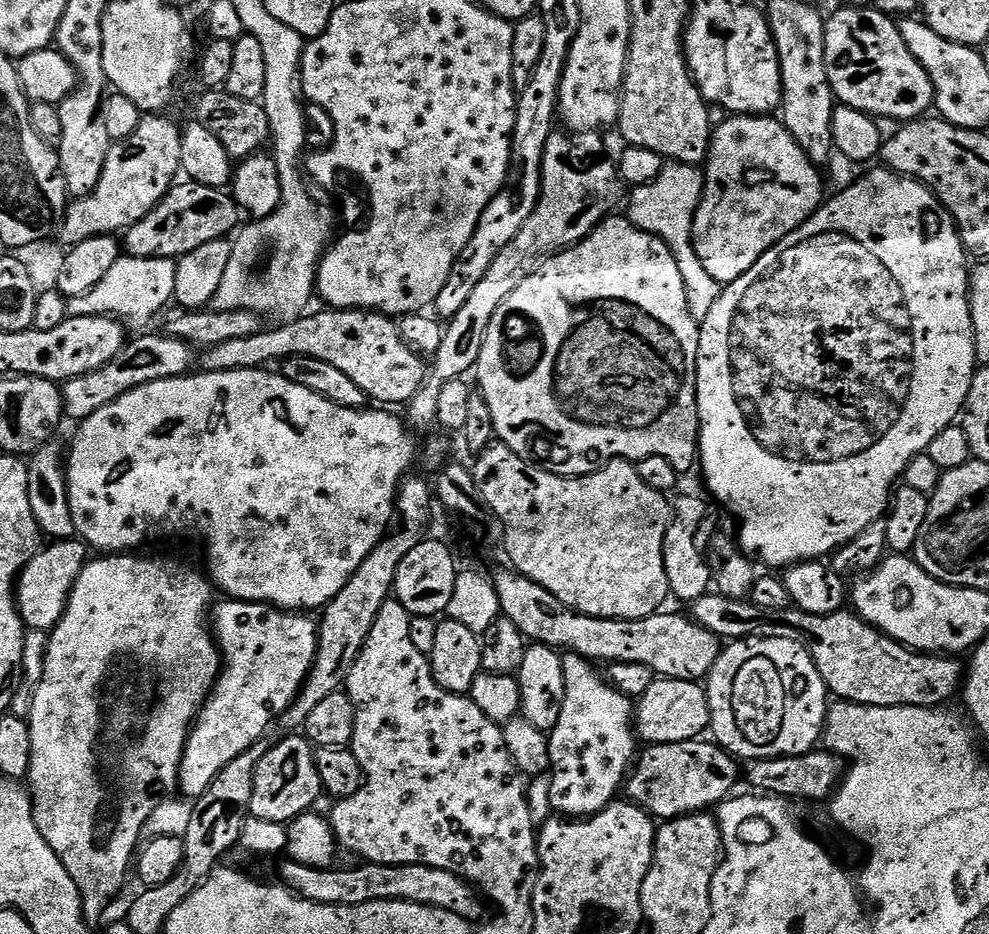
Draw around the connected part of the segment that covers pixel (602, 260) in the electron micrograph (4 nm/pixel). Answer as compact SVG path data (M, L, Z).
M609 215L600 223L586 239L575 244L573 248L558 253L542 265L502 306L498 306L498 314L490 322L490 330L486 334L486 342L482 346L482 354L474 369L474 377L480 383L479 395L486 398L486 406L490 406L490 414L494 422L494 430L499 443L505 444L514 454L524 460L539 464L548 472L559 476L590 476L599 472L611 460L627 460L639 462L657 456L666 458L674 466L674 470L687 474L698 464L700 451L700 415L696 401L696 363L700 349L700 324L690 314L690 302L686 294L686 282L682 282L682 270L678 270L678 262L674 254L656 236L635 228L631 220L623 215Z

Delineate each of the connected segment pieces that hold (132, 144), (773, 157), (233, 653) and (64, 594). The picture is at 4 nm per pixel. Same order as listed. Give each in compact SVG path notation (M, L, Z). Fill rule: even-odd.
M168 114L141 119L138 130L128 140L111 145L108 161L104 169L99 169L100 181L92 195L73 199L69 203L58 233L59 243L75 246L95 236L123 234L146 218L150 210L161 204L181 175L183 142L181 125L176 125Z
M735 114L727 119L725 124L717 123L712 133L704 172L704 196L696 211L692 231L692 241L702 266L706 266L706 272L721 286L733 284L745 276L775 244L788 239L794 229L802 227L825 199L821 169L813 164L779 119L771 115Z
M224 598L221 601L210 612L210 631L222 657L220 676L194 722L188 745L184 748L184 758L180 763L178 788L188 798L205 796L224 768L269 735L268 727L283 716L299 696L311 674L316 652L319 650L318 624L315 619L312 621L308 617L311 615L281 610L270 604L252 604L249 600Z
M73 538L49 543L31 562L24 567L18 577L16 602L29 629L51 633L52 629L64 617L68 608L68 599L72 596L74 586L90 559L90 549L83 540Z

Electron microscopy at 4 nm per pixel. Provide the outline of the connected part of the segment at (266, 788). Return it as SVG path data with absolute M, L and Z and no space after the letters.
M292 734L280 745L272 746L265 757L257 764L254 774L254 784L252 792L251 815L258 820L274 822L275 824L287 825L307 813L312 803L324 792L324 784L320 781L318 766L316 765L316 754L313 745L309 743L303 735Z

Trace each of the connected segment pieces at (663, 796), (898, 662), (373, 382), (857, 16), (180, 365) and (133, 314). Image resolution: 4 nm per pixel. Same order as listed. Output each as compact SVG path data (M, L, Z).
M697 738L673 744L651 745L647 749L649 752L645 756L643 753L635 761L626 781L627 799L660 822L704 814L723 804L737 791L736 783L742 780L742 768L719 744L707 744L706 741Z
M709 594L698 598L697 600L691 601L690 611L691 619L695 620L696 623L703 626L706 630L710 630L713 634L721 638L727 638L729 641L735 642L738 640L747 640L749 638L774 638L781 634L793 637L800 641L808 652L812 656L814 666L818 666L818 674L822 674L822 682L826 685L829 693L837 701L847 702L849 704L864 704L867 708L873 708L874 706L882 706L883 708L893 708L894 706L918 706L919 708L940 708L952 695L959 693L963 689L966 683L966 668L965 665L960 665L959 659L953 658L948 654L929 654L926 652L918 652L915 648L908 648L904 644L899 644L894 638L890 638L885 632L878 631L874 625L866 623L863 618L856 615L855 611L852 610L841 610L830 614L829 616L815 616L809 612L802 612L799 610L789 610L787 612L771 612L765 608L759 608L757 604L751 603L748 600L731 600L725 596L719 594Z
M342 308L339 310L323 310L324 312L313 311L311 314L305 314L300 319L285 324L283 326L276 326L273 332L264 332L264 330L258 330L250 338L234 338L234 342L222 342L218 346L207 349L202 356L202 368L205 372L233 372L234 370L242 370L243 368L264 368L271 360L277 360L277 362L283 362L289 360L291 356L309 356L310 358L318 358L322 362L330 362L330 366L335 366L337 370L342 370L342 374L346 374L353 380L359 388L367 394L369 401L375 402L380 406L392 406L388 404L400 404L400 406L407 405L408 401L414 398L414 394L418 394L421 387L424 385L424 381L427 380L430 371L429 365L426 363L425 357L421 353L416 352L413 348L400 337L400 329L397 321L393 317L384 315L383 312L373 312L371 310L361 310L359 308Z
M871 6L837 8L837 12L832 17L829 15L825 23L826 74L829 76L829 84L835 99L840 104L850 106L854 110L862 110L867 116L879 118L881 121L911 122L921 119L927 113L924 111L933 107L936 91L932 79L928 77L926 70L922 70L918 58L910 54L910 46L902 42L899 23L893 17L882 14Z
M167 334L161 336L140 336L136 341L127 343L110 363L85 376L79 376L63 385L64 415L68 420L83 422L90 414L98 414L102 406L110 406L122 394L150 382L158 382L175 376L186 376L193 371L192 363L198 360L192 345Z
M122 256L116 260L109 273L90 294L71 297L67 301L69 315L76 317L110 315L125 321L132 320L136 324L144 324L168 302L170 304L175 299L177 268L176 260L134 259Z

